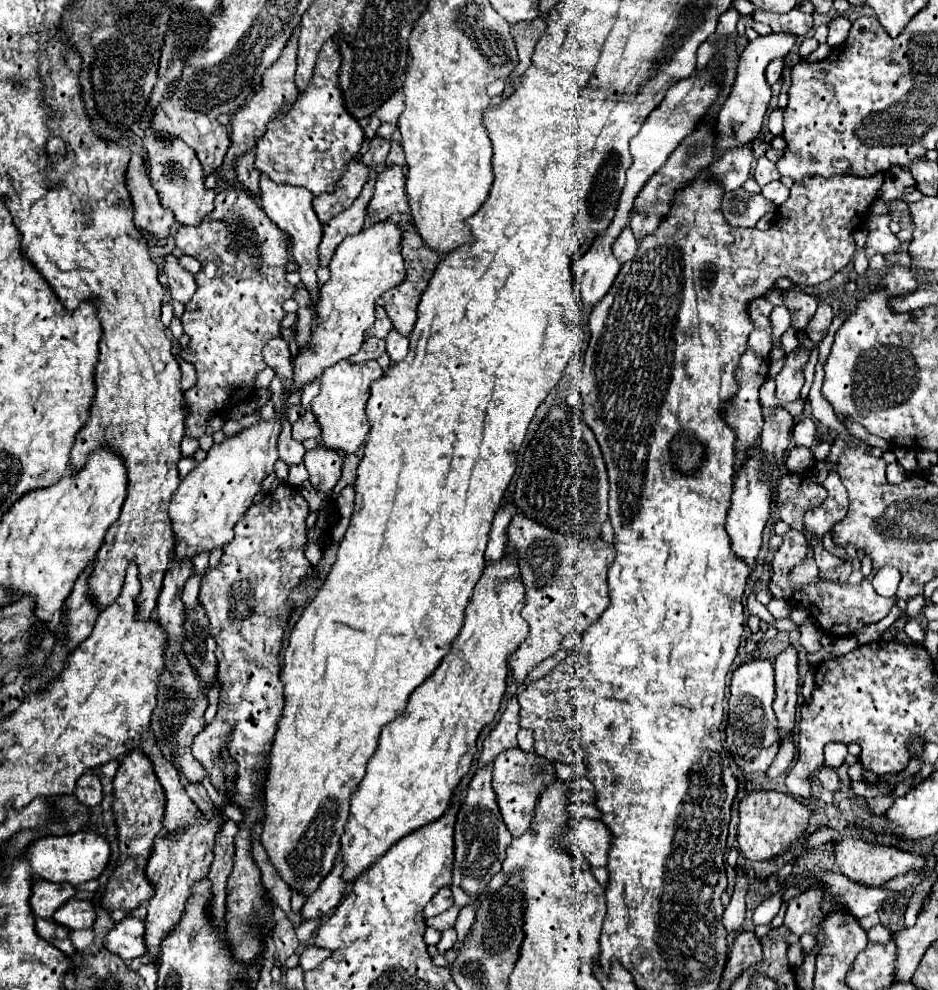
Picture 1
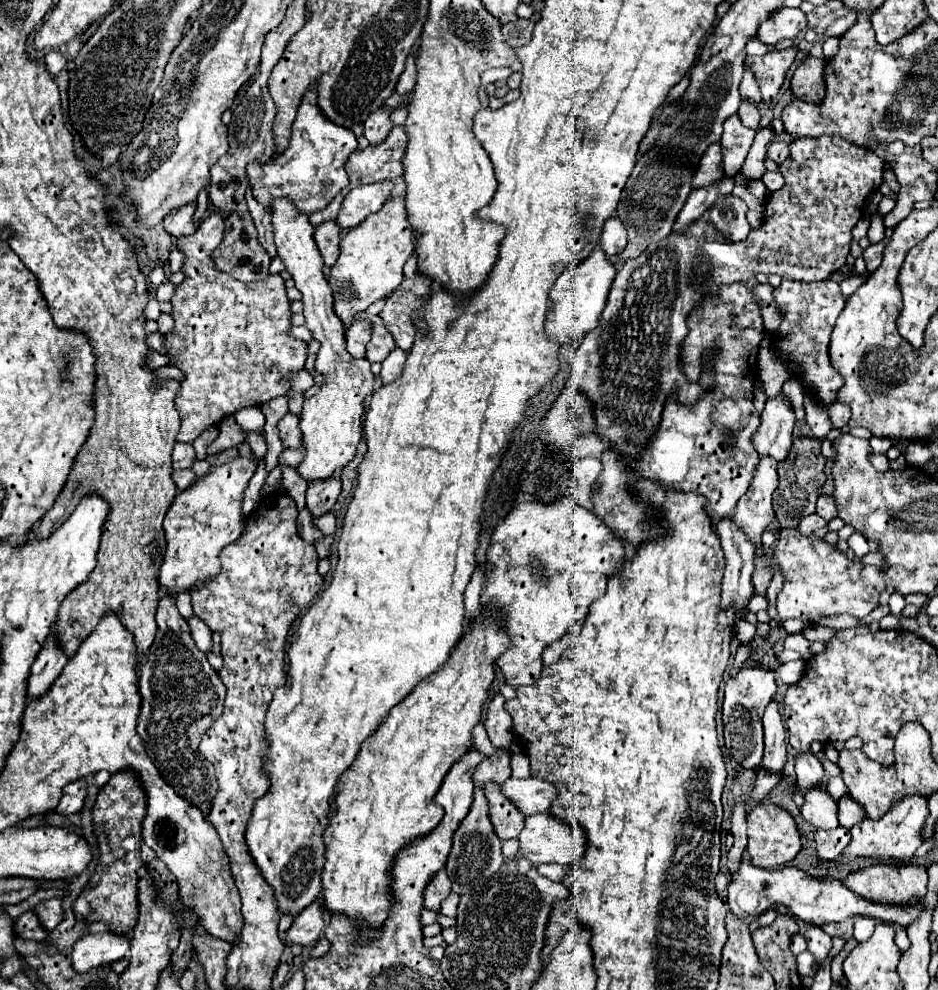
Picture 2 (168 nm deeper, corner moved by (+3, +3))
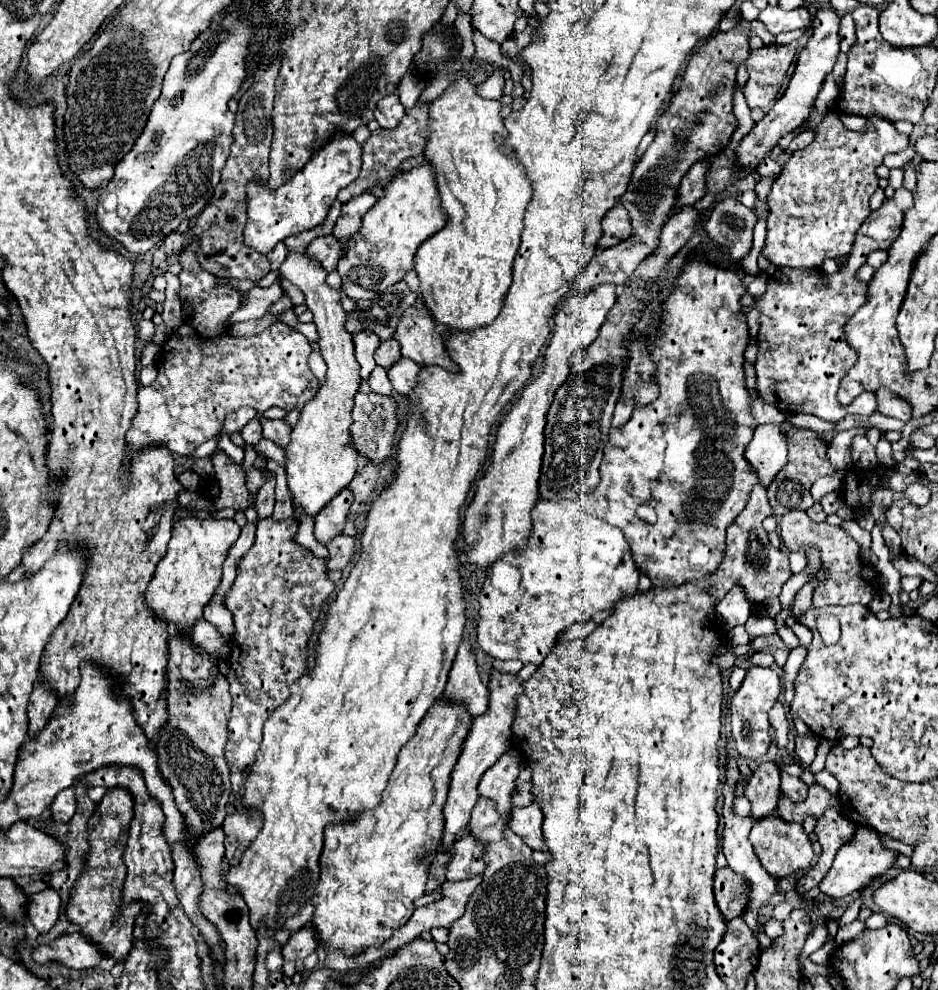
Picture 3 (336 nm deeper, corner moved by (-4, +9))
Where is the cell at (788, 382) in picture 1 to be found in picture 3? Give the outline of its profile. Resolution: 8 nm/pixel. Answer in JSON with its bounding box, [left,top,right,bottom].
[744,425,788,485]

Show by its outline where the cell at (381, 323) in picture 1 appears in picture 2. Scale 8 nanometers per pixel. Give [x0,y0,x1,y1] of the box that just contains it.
[347,321,371,357]

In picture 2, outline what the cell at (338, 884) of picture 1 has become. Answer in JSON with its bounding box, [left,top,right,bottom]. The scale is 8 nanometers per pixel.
[285,899,325,947]

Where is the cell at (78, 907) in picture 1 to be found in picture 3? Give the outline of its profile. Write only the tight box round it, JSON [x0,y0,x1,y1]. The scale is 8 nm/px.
[28,889,62,933]

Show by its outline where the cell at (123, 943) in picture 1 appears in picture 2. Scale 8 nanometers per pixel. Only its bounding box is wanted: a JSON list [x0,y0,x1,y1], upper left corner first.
[73,931,129,973]

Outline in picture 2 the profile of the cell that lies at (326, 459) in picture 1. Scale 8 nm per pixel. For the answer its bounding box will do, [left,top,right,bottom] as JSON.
[307,477,341,519]

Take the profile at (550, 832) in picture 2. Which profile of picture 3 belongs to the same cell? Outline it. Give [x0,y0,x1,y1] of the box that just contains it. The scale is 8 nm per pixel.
[508,803,546,851]

